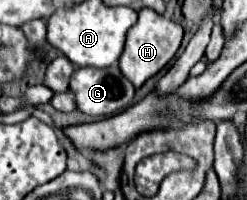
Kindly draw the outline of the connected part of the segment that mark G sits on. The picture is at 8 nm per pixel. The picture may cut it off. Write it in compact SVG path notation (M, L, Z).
M117 65L105 67L105 69L95 69L95 67L81 67L71 75L71 85L69 89L75 95L75 103L77 109L87 113L87 115L97 115L97 117L111 117L123 109L129 107L133 95L135 95L135 87L131 85L131 81L121 73L121 69Z

